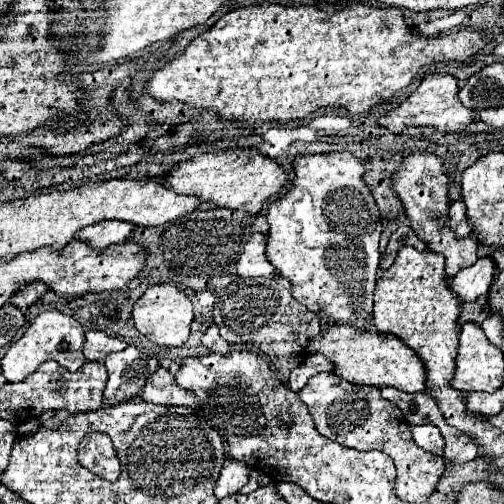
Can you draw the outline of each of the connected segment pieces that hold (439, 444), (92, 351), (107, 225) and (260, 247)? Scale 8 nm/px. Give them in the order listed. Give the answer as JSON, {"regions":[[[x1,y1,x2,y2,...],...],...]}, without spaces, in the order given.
{"regions":[[[423,424,423,426,411,426,411,434,413,440,427,452,435,454,435,456,443,456,445,450,445,440,439,432,439,428,435,428,433,424]],[[87,330,85,338,87,340,83,346,83,354,85,354,85,360,89,360,89,362,93,362,93,360,101,362,101,360,105,360,107,354,121,352,123,348,127,348,127,342,107,336,105,332,97,332,97,330]],[[103,220,97,224,91,224,79,232,79,240,87,242,91,248,103,250,111,244,119,244,123,240,129,240,133,232,133,224,121,222,121,220]],[[253,234,247,244,243,254,239,256,237,262,237,274,241,278,249,276,275,276,277,270,271,266,271,262,265,258,265,236,263,234]]]}

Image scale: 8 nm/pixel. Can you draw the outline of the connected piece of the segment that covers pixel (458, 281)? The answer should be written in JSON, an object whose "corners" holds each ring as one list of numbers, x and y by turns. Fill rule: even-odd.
{"corners":[[479,258,473,266,455,274,451,288,463,302,475,302,485,296,495,274,495,262,491,258]]}

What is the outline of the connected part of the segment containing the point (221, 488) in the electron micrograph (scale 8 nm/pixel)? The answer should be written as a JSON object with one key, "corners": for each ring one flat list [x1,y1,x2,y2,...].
{"corners":[[233,460,233,462,225,464,223,470,221,470,221,476,215,484,215,496,221,500,225,496,239,492,247,484,249,474,251,474,251,468,245,462]]}

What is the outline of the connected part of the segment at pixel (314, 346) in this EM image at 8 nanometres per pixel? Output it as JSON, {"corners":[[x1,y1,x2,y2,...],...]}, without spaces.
{"corners":[[337,324,325,334,315,336,307,346,309,354,323,354,327,360,335,362,335,374,353,384,365,386,393,386,403,392,425,392,427,372,423,360,397,336,377,332,377,330,353,330,353,326]]}

